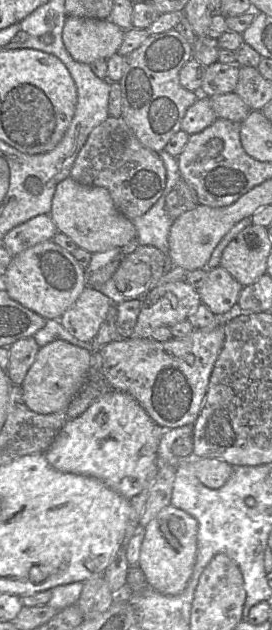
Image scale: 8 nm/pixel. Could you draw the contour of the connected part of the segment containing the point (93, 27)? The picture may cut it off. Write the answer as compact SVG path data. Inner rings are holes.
M68 16L63 27L63 43L71 57L80 63L105 59L117 53L124 30L109 19Z

